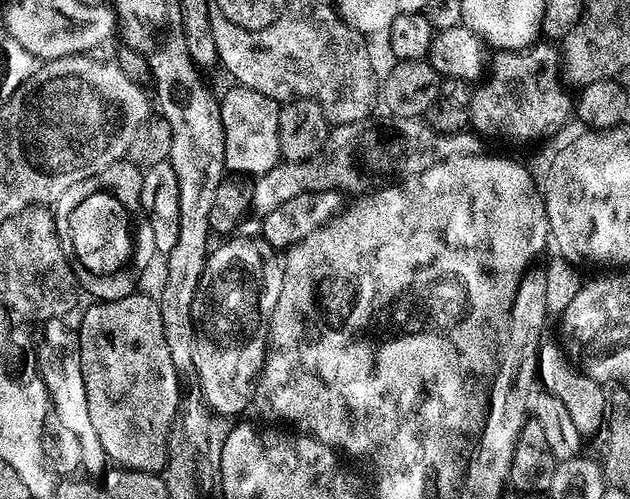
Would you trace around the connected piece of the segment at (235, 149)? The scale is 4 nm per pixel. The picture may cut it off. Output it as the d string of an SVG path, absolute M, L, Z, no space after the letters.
M239 86L218 100L220 121L224 127L224 167L229 173L241 172L244 176L255 178L264 176L281 163L280 143L278 142L278 118L281 105L258 90Z

